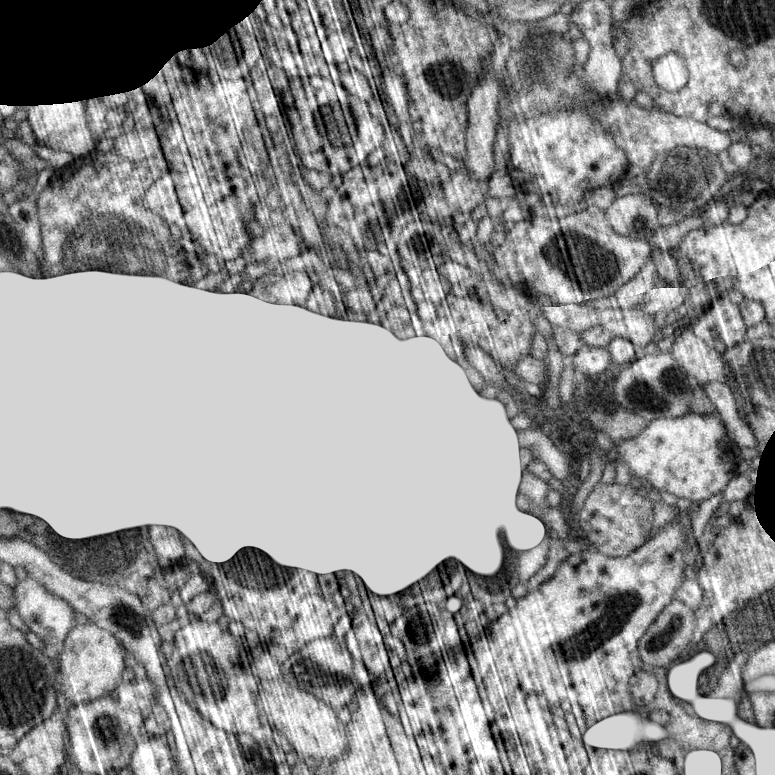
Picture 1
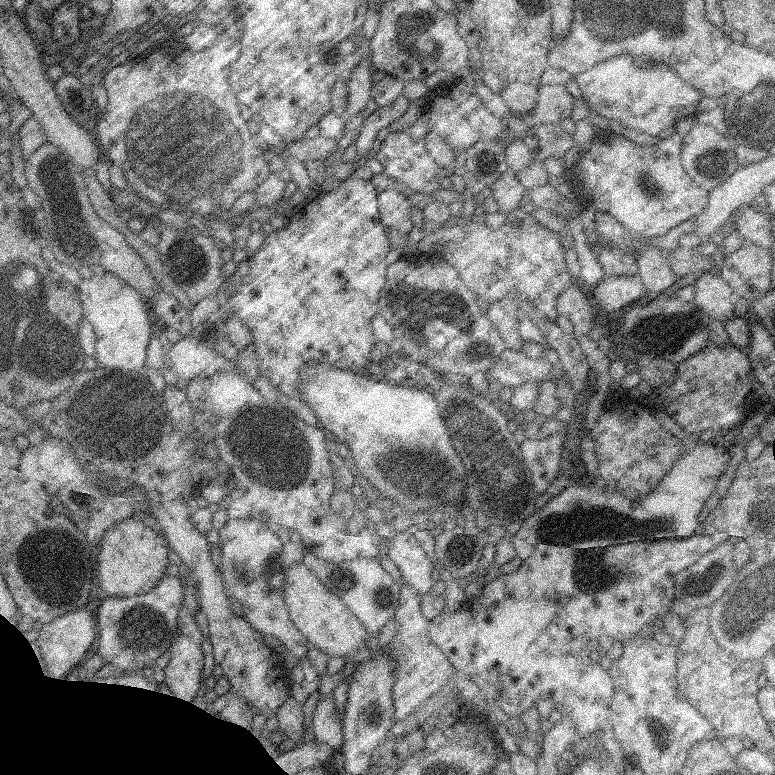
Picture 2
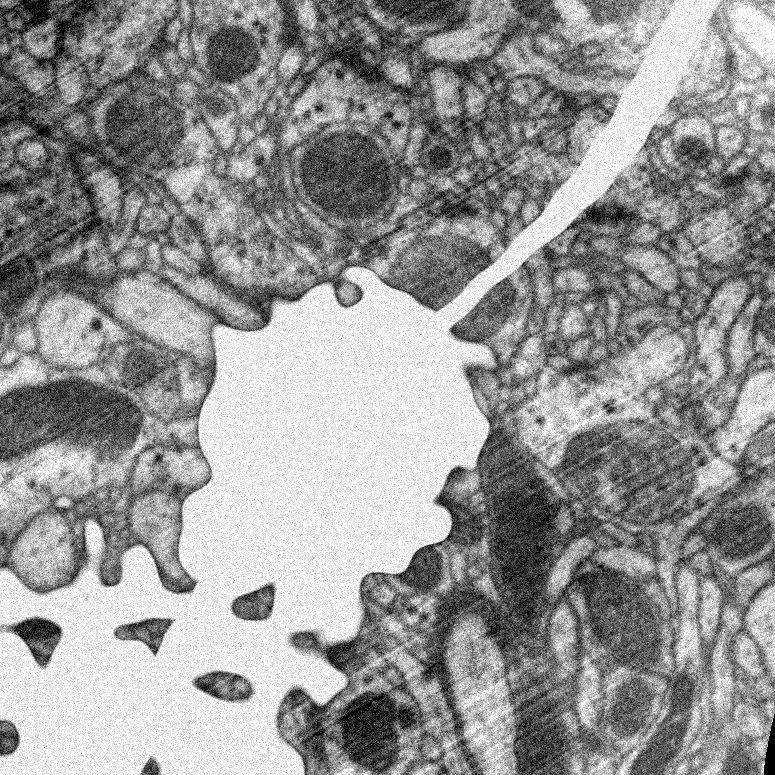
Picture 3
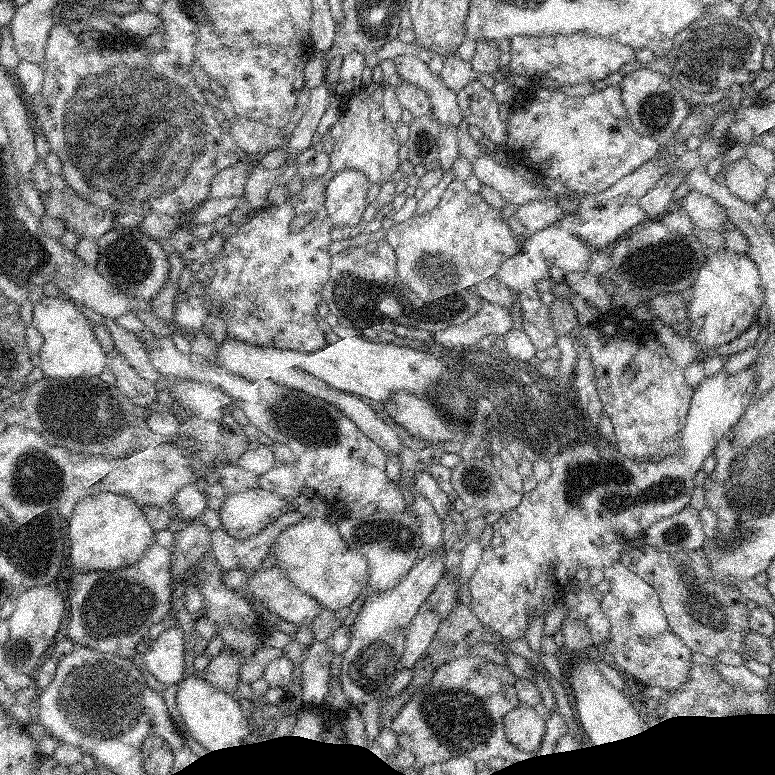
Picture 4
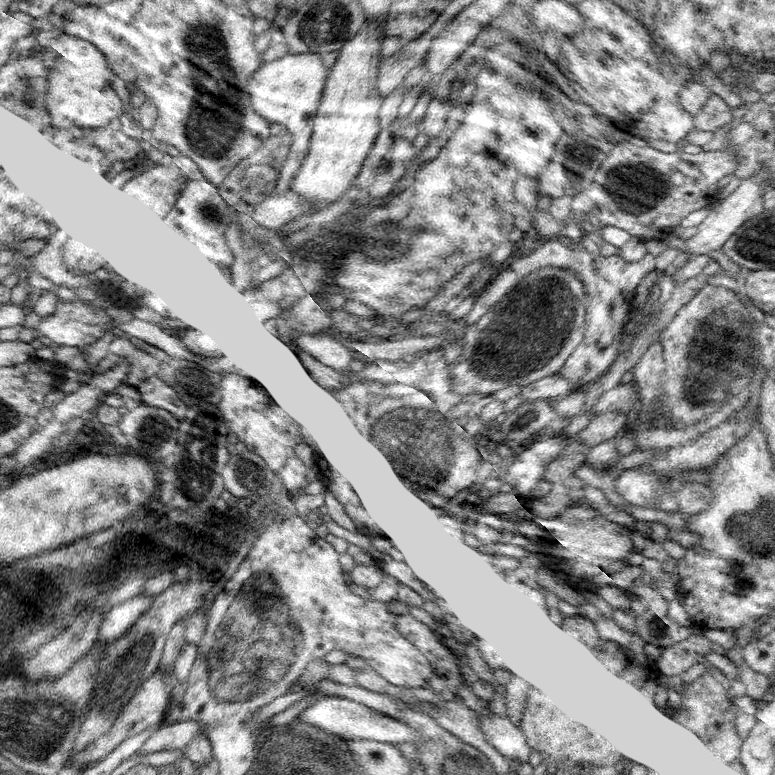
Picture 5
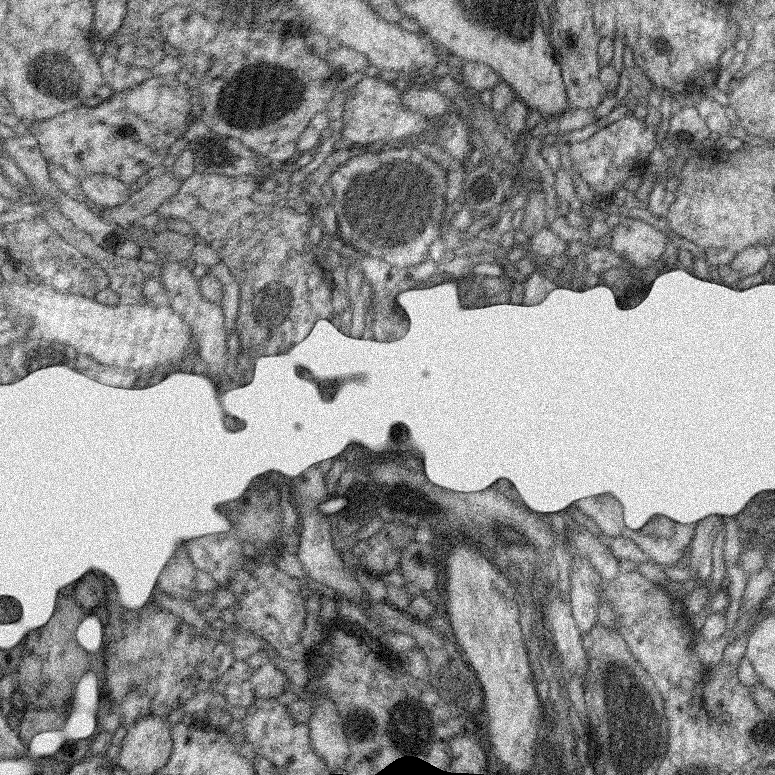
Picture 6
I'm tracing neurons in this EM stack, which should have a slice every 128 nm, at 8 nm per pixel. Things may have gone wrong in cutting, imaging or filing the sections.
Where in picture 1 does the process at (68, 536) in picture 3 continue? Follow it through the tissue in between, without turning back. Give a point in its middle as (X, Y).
(95, 662)

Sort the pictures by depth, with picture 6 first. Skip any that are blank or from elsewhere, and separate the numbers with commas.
6, 5, 3, 4, 2, 1

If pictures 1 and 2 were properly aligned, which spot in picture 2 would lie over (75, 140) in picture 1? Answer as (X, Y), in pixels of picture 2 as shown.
(159, 19)

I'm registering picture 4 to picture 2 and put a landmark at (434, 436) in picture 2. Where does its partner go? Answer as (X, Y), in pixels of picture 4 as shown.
(449, 381)

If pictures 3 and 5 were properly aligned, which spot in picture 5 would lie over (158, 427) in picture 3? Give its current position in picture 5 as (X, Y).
(211, 177)

